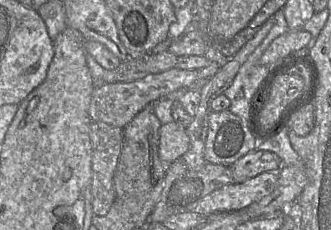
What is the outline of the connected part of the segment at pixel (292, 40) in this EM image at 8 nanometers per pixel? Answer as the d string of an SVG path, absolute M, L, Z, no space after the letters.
M289 30L273 40L263 53L260 64L272 66L291 52L309 52L314 40L305 30Z

